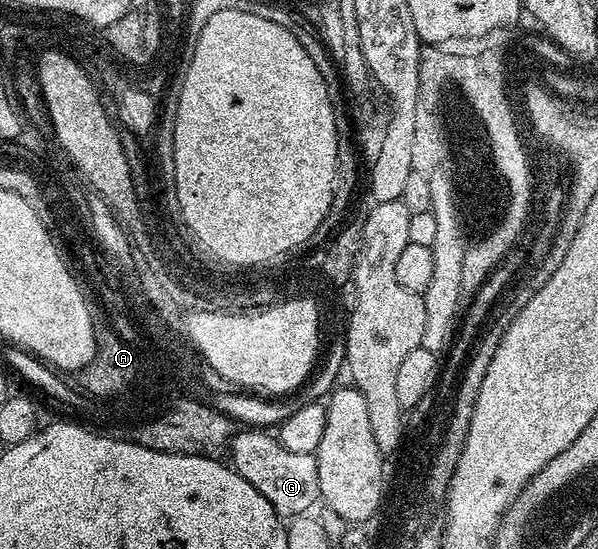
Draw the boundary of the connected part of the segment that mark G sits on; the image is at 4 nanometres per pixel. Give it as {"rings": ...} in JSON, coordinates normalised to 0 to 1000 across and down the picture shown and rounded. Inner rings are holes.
{"rings":[[[418,776],[411,787],[393,785],[381,809],[383,843],[393,860],[421,878],[448,914],[465,931],[467,942],[490,944],[520,931],[518,923],[533,916],[532,834],[522,823],[490,823],[467,805],[463,792]]]}

